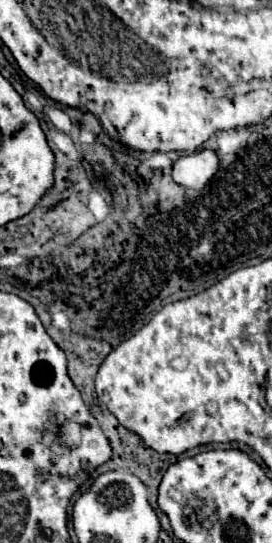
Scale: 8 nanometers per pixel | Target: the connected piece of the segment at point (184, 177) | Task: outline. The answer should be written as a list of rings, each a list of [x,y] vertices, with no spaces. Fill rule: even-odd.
[[[199,149],[193,153],[185,153],[173,163],[173,181],[187,189],[203,189],[207,181],[217,173],[219,159],[211,149]]]

